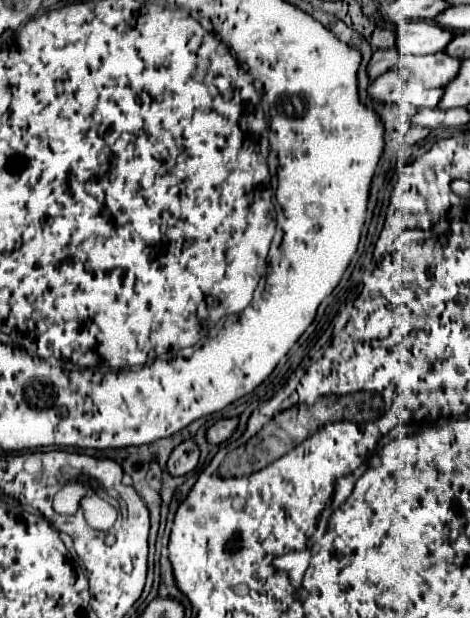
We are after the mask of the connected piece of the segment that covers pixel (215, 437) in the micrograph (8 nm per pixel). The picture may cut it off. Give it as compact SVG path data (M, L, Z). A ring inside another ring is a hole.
M221 419L221 421L217 421L215 425L209 427L207 441L213 443L213 445L219 445L219 443L227 441L237 431L237 425L239 425L239 419Z

